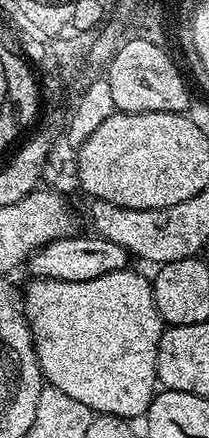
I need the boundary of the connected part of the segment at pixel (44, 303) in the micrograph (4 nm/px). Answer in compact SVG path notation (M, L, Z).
M133 269L106 273L102 277L94 277L94 281L62 281L61 279L33 278L32 284L28 288L23 288L22 302L24 313L28 317L28 326L32 328L32 341L36 348L36 356L40 362L40 371L44 374L45 384L49 387L62 389L62 393L74 397L74 401L82 401L94 413L102 415L117 415L129 421L136 421L136 418L147 416L148 407L152 404L152 399L158 393L158 380L156 378L156 358L158 357L158 341L166 326L160 318L158 309L154 305L154 293L149 276L139 275Z

